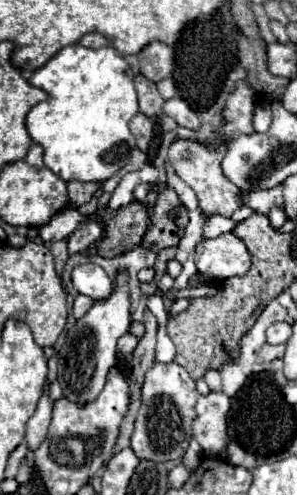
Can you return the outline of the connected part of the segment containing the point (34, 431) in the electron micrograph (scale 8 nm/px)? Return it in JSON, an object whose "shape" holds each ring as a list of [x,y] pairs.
{"shape":[[[48,381],[44,385],[44,393],[38,401],[36,413],[28,419],[26,425],[26,443],[30,449],[36,449],[44,439],[46,439],[46,431],[48,431],[48,423],[50,423],[50,415],[52,415],[52,399],[48,395]]]}

